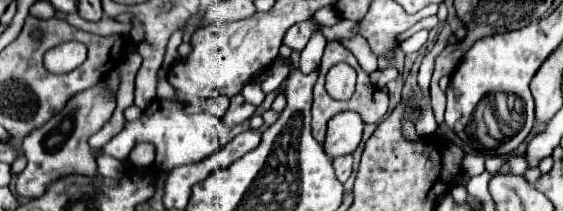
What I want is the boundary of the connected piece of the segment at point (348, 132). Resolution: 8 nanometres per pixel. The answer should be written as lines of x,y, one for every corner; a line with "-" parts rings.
343,112
331,118
323,142
323,150
329,158
353,154
361,142
363,120
355,112

